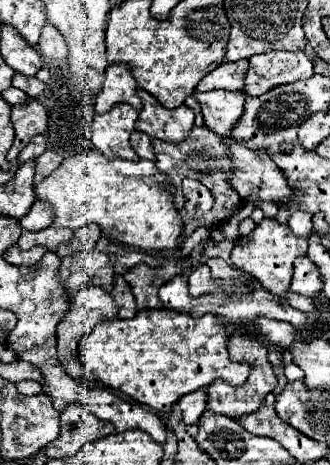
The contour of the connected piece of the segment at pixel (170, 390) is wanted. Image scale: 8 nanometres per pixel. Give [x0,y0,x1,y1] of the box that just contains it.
[78,310,250,412]

